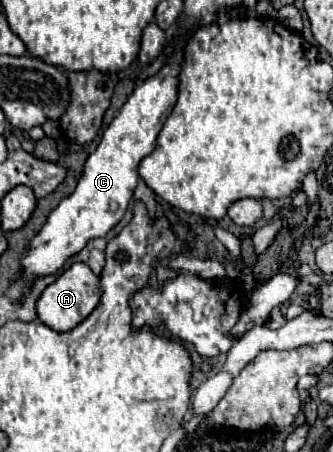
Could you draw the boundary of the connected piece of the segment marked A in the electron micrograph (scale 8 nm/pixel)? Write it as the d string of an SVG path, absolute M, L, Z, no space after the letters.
M73 263L67 267L51 285L47 285L37 299L37 317L55 331L69 331L77 327L99 303L101 285L99 277L89 269L87 263Z

